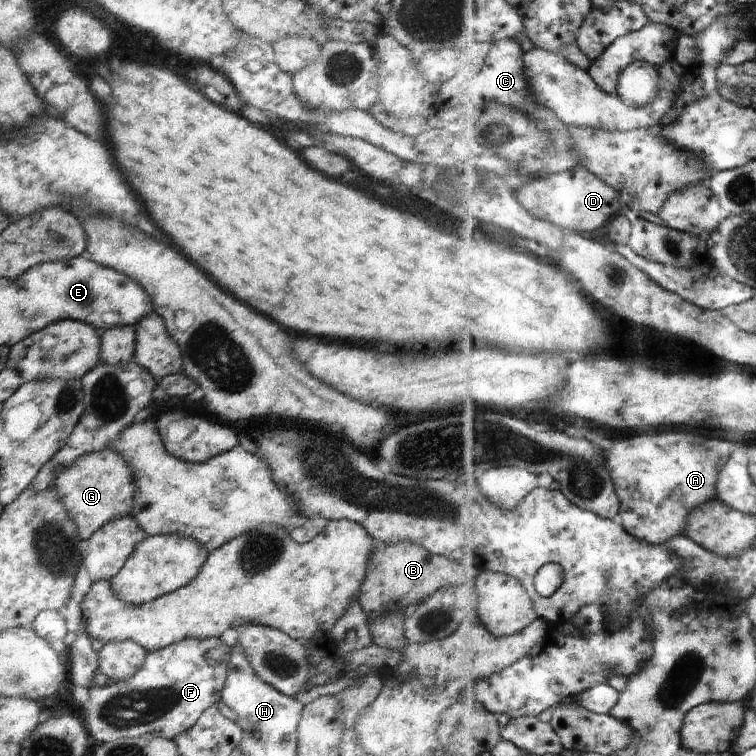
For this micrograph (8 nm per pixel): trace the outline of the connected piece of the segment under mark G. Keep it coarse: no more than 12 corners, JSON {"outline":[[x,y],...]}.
{"outline":[[83,454],[49,484],[80,541],[130,515],[122,455]]}

